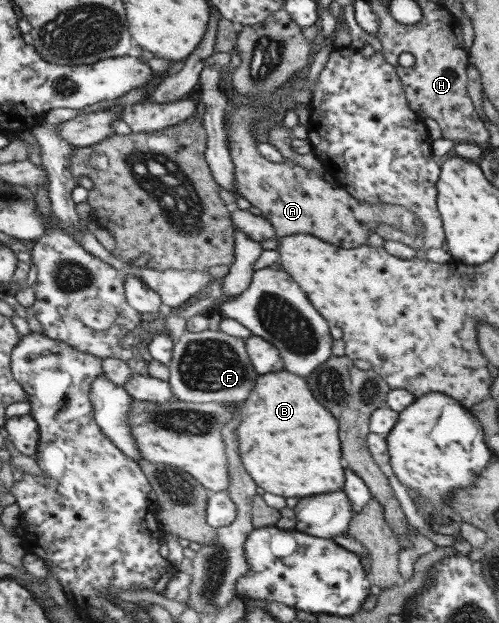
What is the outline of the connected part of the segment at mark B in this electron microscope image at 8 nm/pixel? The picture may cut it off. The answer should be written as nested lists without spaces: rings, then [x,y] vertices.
[[[286,370],[260,375],[252,394],[242,402],[230,403],[235,418],[244,418],[237,434],[239,436],[239,454],[249,474],[256,478],[258,486],[266,488],[272,494],[285,498],[300,499],[314,494],[328,494],[345,489],[347,474],[342,464],[342,448],[338,438],[338,420],[324,408],[312,394],[305,377]]]

